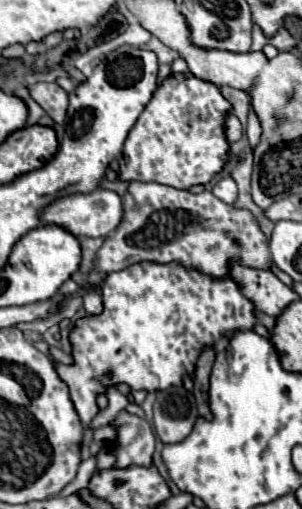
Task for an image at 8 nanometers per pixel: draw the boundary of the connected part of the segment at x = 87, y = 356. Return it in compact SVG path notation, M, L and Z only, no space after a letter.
M134 263L122 271L106 275L102 283L104 309L100 315L86 315L74 321L70 329L72 365L56 363L58 377L68 385L74 407L84 425L88 425L96 413L96 397L106 389L126 383L134 391L164 391L168 387L180 387L186 375L192 375L196 361L204 347L214 347L216 341L228 337L234 331L252 329L256 325L256 311L250 299L244 297L240 285L228 275L224 279L202 275L198 269L182 267L180 263Z

